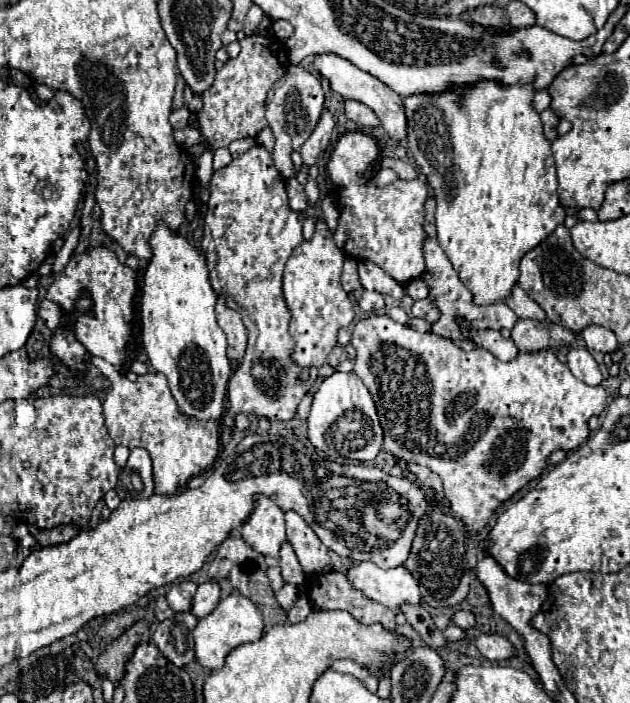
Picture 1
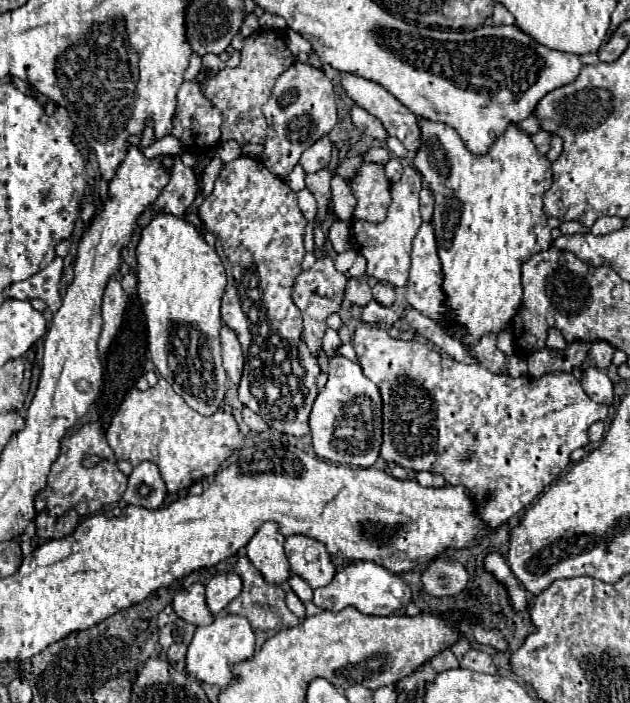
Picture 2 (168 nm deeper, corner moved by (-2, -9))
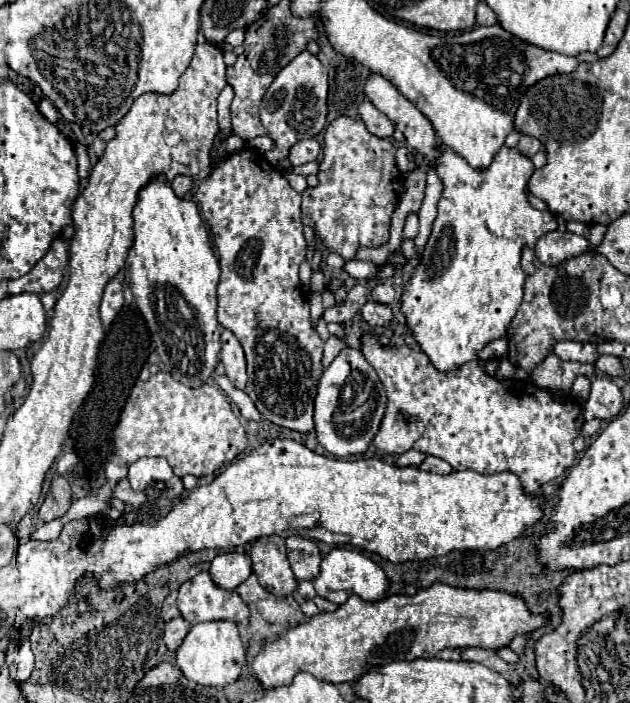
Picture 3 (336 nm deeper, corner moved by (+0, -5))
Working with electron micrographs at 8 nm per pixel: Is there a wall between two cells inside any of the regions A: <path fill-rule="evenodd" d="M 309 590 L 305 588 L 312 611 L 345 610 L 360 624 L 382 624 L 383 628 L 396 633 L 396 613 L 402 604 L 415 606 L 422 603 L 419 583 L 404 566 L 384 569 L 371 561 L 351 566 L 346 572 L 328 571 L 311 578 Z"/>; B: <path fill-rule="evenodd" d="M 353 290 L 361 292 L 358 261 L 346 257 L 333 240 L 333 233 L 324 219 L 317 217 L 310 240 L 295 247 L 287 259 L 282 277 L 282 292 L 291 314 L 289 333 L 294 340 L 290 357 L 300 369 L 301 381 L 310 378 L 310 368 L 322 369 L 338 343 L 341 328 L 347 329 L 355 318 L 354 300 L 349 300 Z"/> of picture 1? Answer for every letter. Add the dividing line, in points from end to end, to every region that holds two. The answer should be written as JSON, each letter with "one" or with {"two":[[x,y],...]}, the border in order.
{"A":{"two":[[345,572],[344,574],[351,584],[369,598],[396,610]]},"B":{"two":[[345,256],[340,284],[351,295]]}}

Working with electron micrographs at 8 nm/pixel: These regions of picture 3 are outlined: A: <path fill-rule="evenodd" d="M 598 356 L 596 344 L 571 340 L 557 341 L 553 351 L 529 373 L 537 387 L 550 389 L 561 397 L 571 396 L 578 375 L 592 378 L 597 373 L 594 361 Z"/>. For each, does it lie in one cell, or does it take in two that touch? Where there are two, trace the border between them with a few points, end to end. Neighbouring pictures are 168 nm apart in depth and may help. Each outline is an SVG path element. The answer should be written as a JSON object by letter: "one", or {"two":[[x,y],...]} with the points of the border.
{"A":{"two":[[552,352],[560,358],[593,364]]}}

